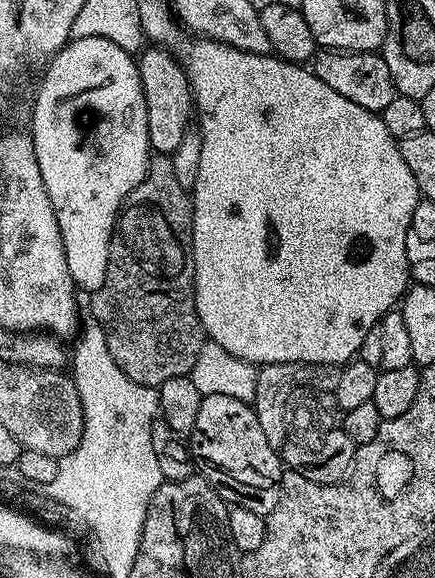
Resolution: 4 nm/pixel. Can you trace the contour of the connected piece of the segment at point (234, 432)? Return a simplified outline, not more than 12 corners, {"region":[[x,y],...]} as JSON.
{"region":[[203,395],[192,462],[227,505],[264,516],[284,460],[250,403]]}

